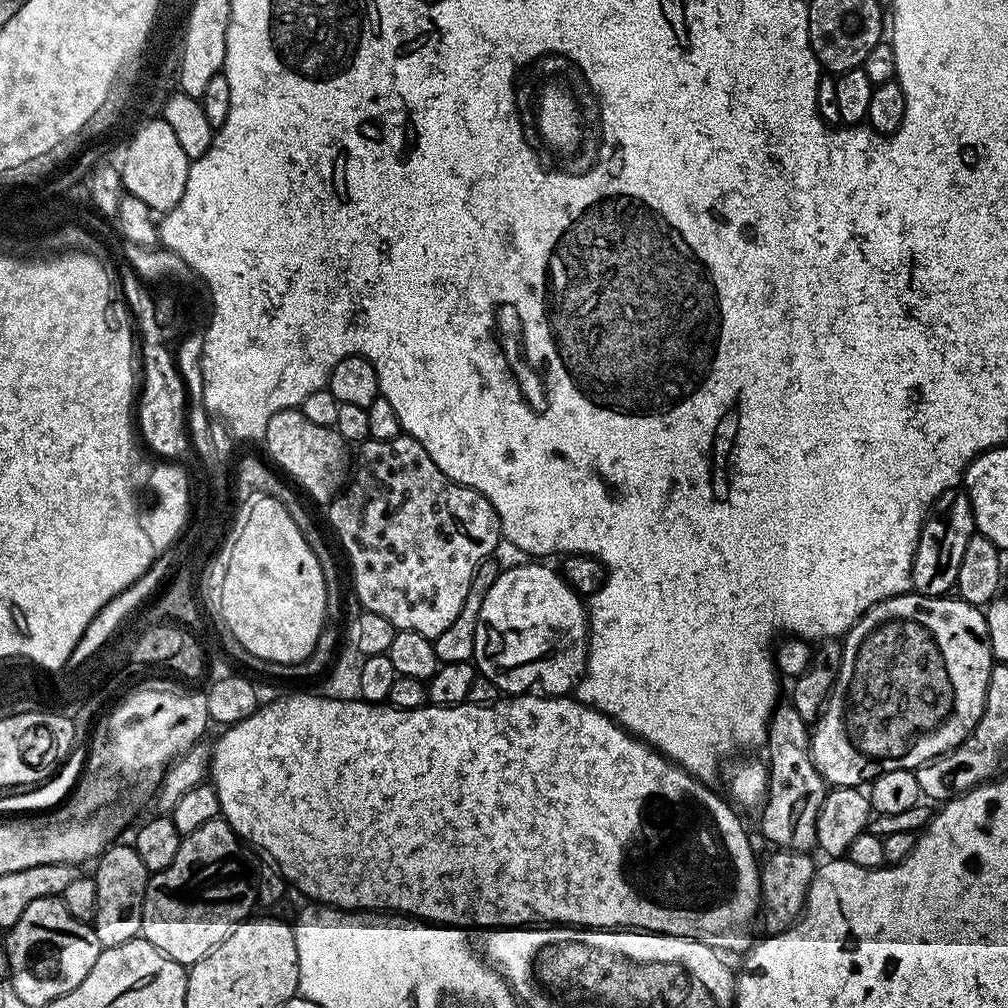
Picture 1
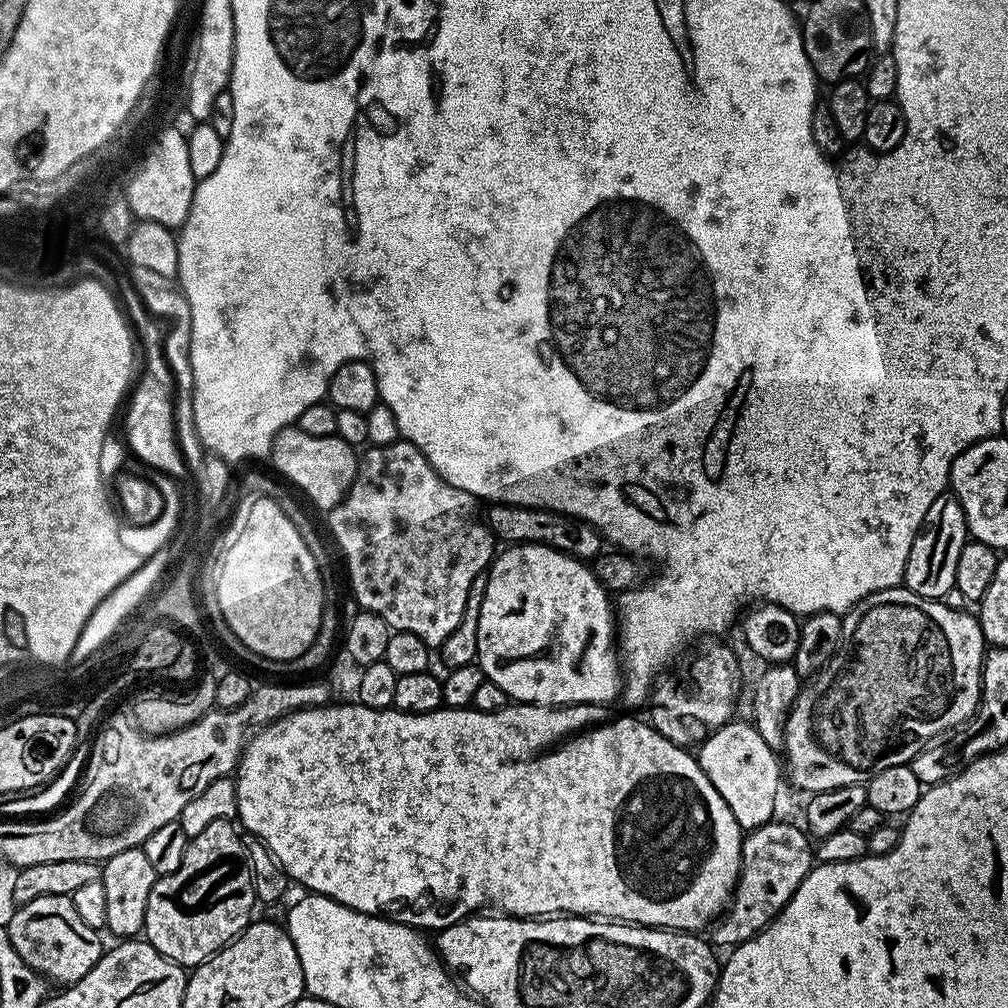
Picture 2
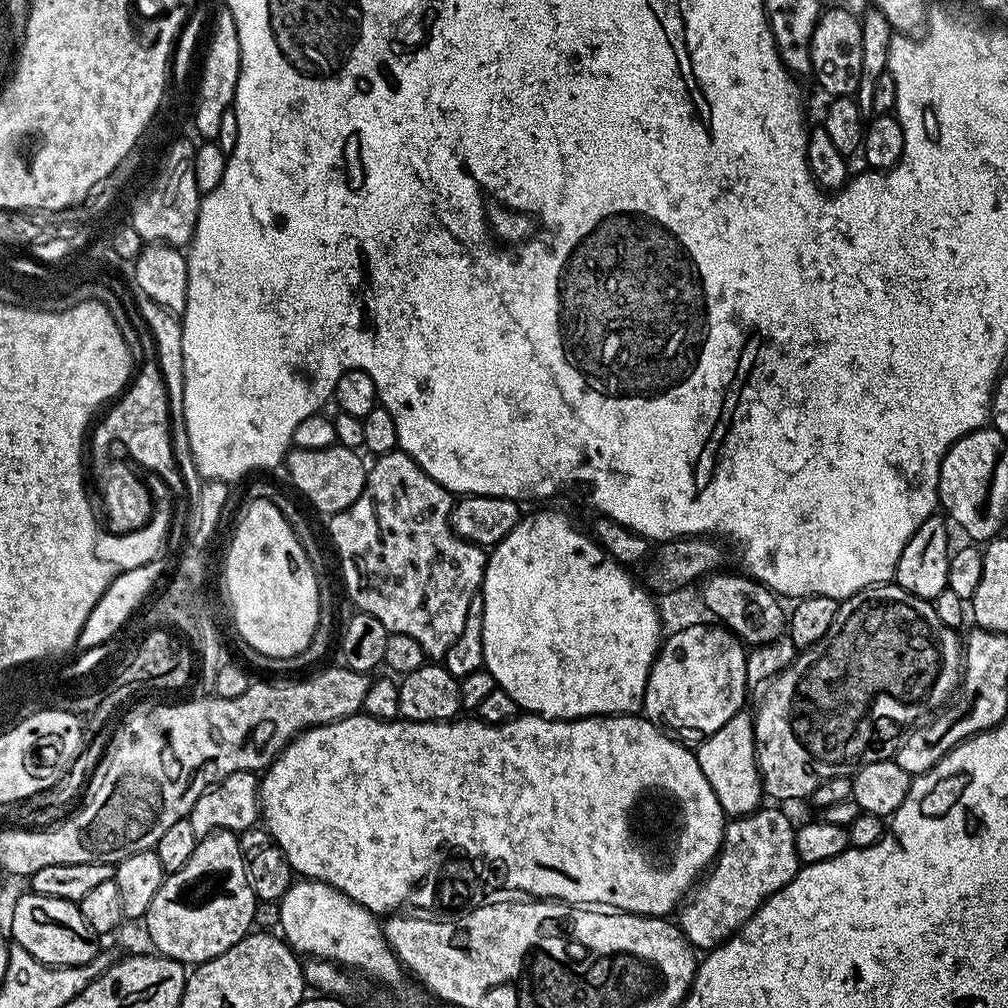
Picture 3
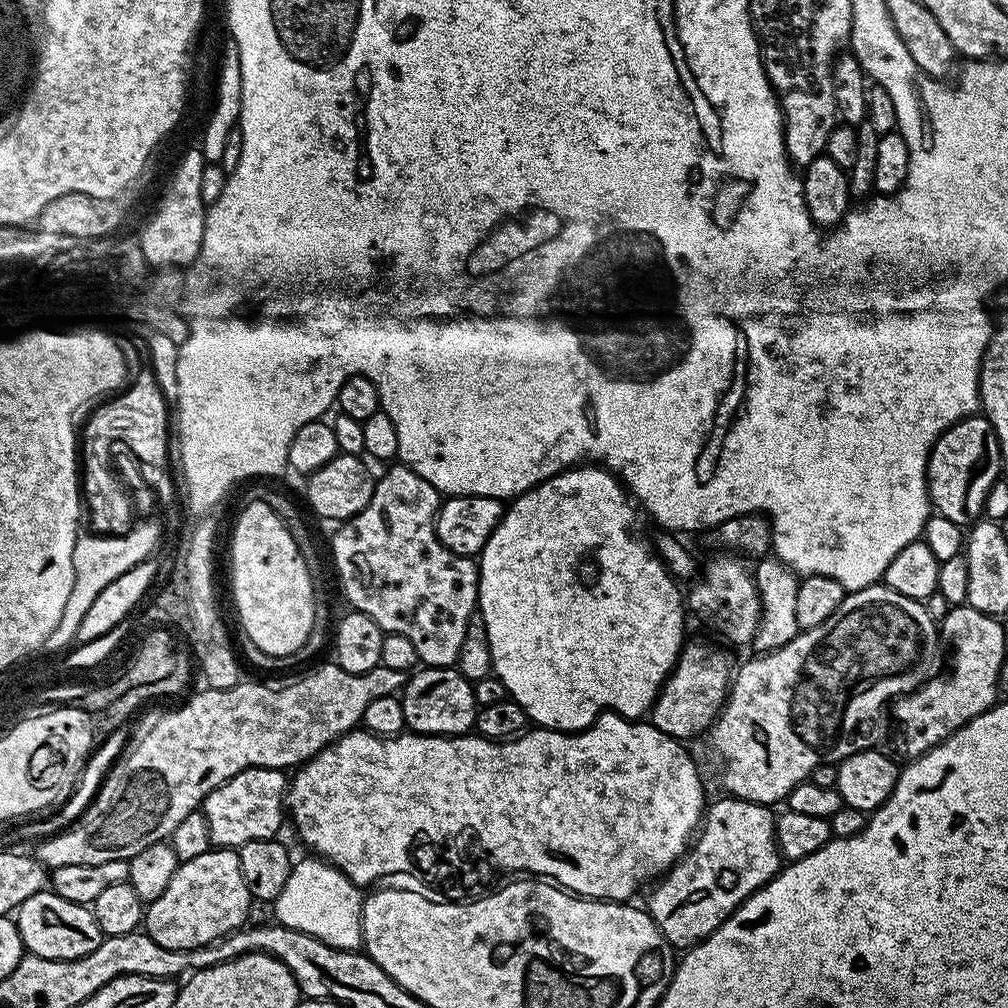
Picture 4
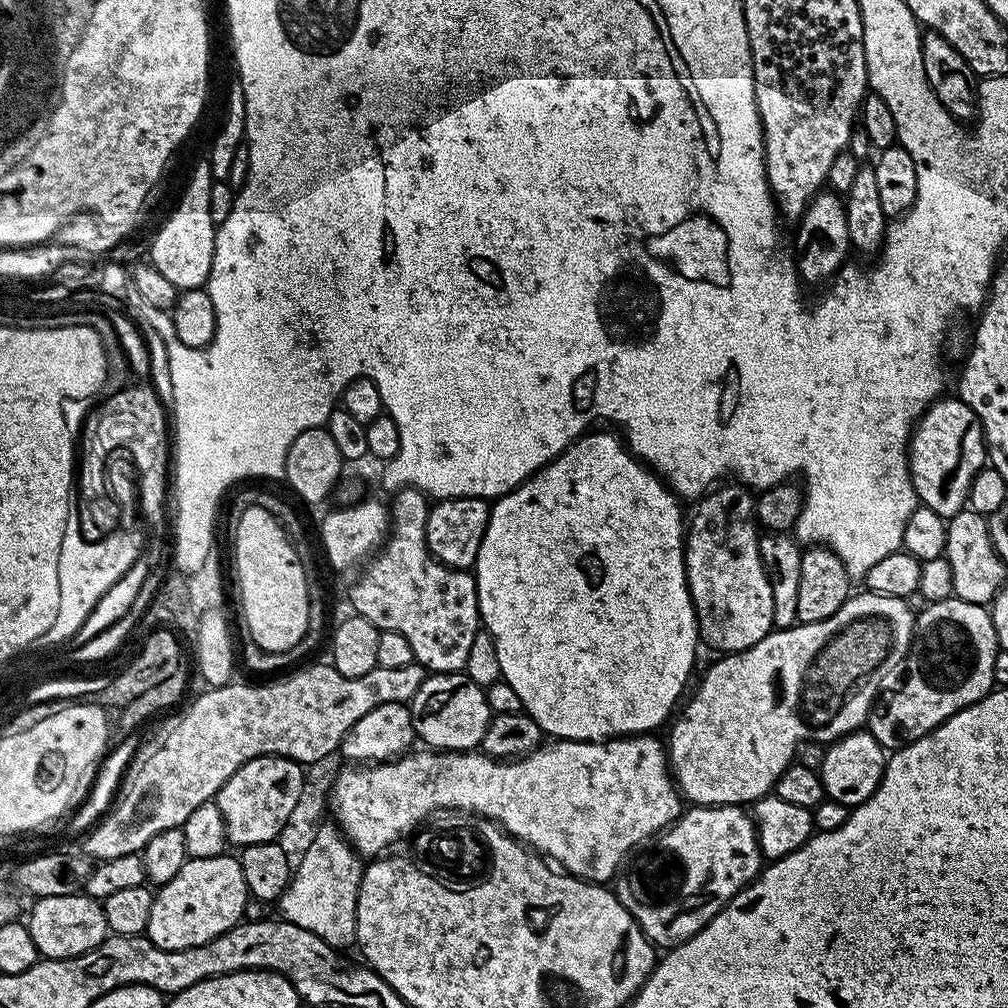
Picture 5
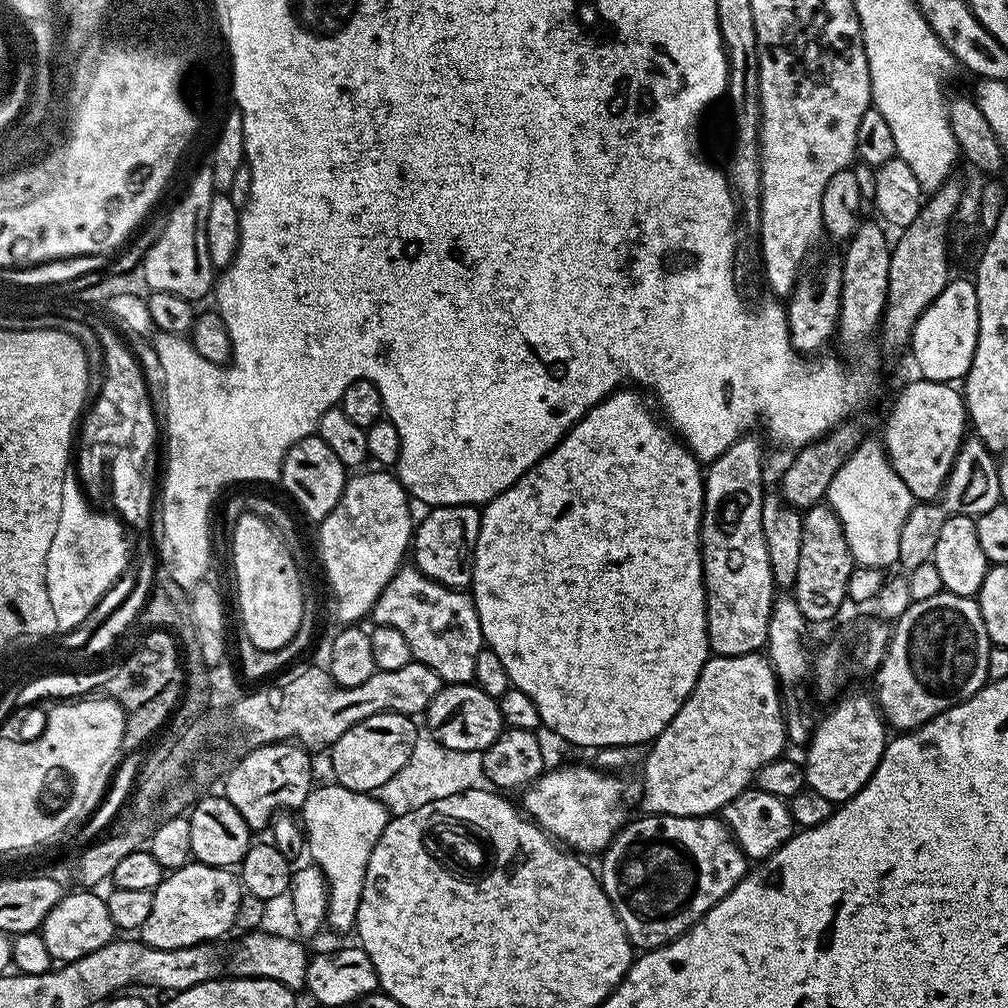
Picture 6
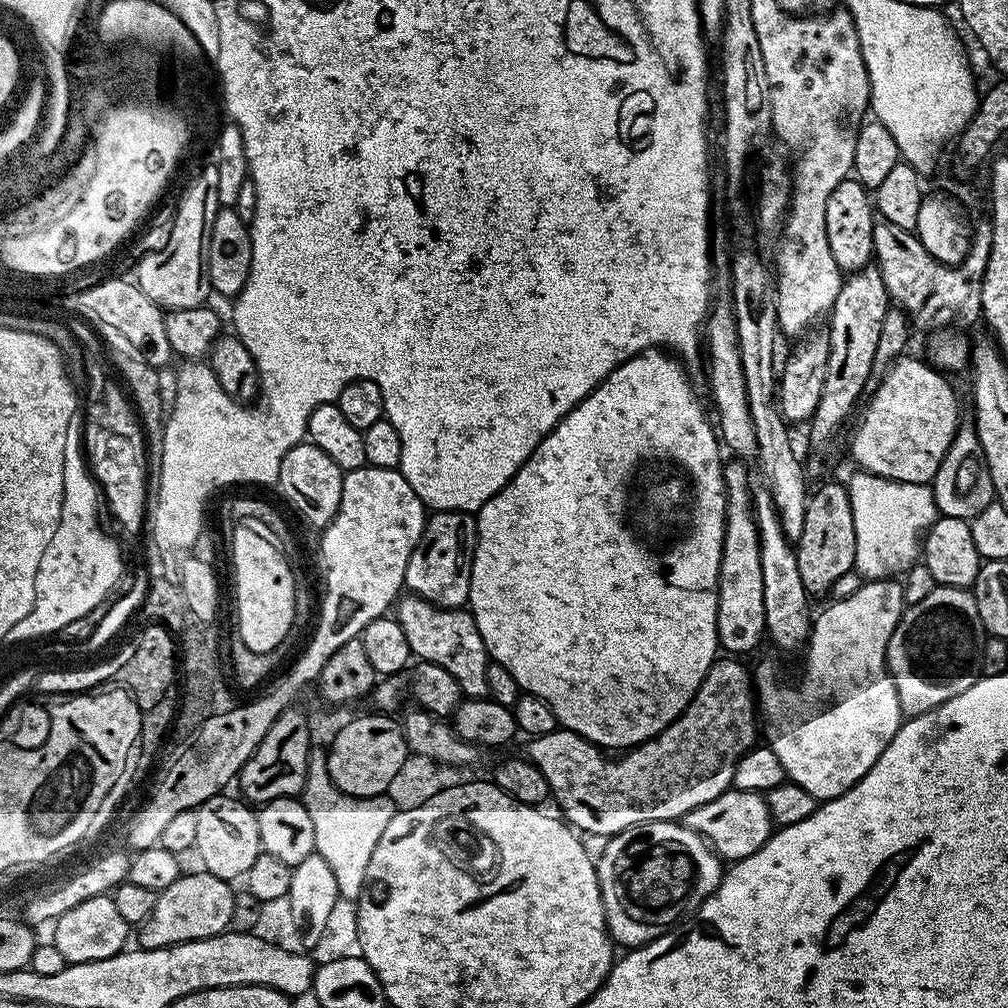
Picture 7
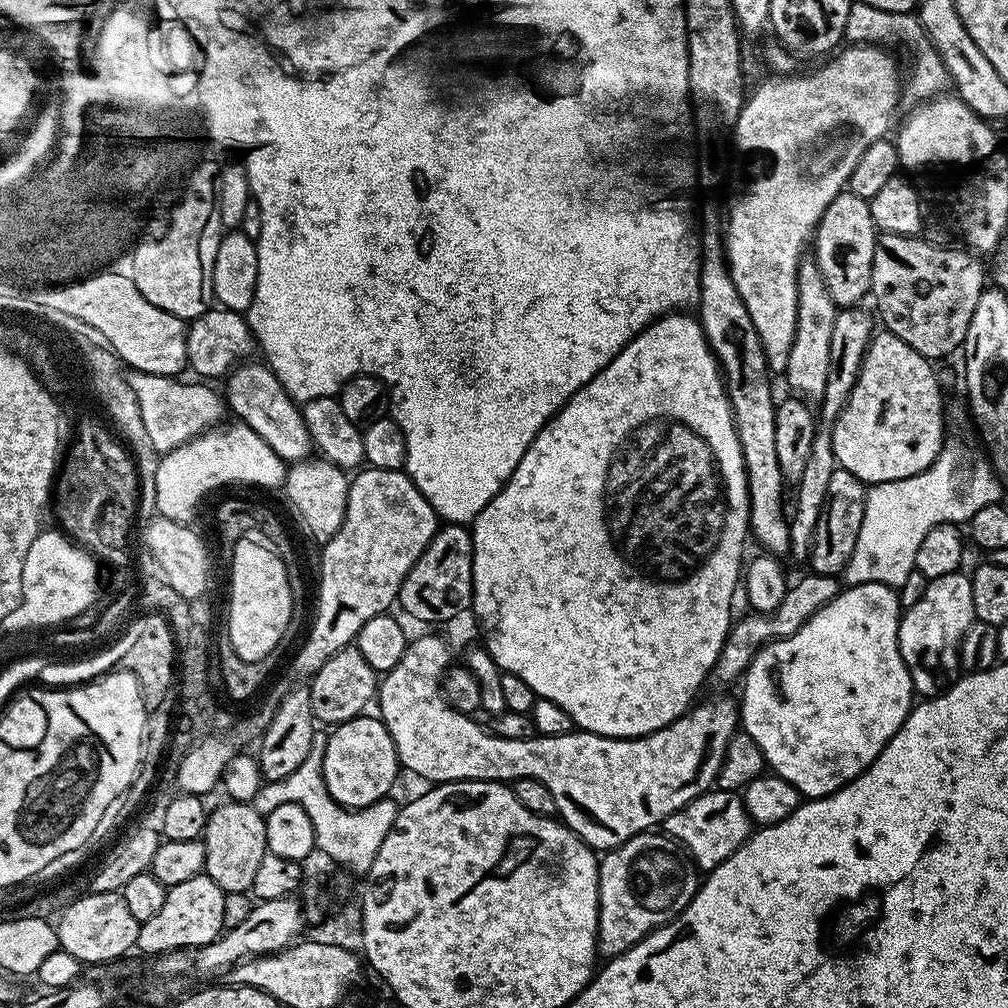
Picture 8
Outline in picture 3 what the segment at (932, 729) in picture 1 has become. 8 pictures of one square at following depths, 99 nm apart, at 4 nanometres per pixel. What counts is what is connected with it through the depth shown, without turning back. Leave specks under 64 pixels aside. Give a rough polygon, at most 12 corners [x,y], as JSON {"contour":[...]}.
{"contour":[[895,582],[840,608],[752,722],[763,791],[893,759],[962,640]]}

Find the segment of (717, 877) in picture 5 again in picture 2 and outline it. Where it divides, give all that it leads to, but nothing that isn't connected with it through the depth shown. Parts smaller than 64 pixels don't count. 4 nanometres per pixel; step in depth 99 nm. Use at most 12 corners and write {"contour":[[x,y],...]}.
{"contour":[[776,818],[744,836],[713,945],[754,938],[814,866],[813,841]]}

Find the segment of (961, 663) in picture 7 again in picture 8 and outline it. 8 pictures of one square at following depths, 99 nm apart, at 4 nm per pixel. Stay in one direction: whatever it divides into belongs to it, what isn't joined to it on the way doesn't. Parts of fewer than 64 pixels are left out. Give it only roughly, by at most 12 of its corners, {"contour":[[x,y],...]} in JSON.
{"contour":[[972,578],[929,580],[903,609],[898,646],[913,689],[939,696],[961,671]]}

